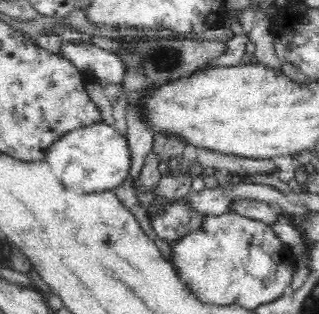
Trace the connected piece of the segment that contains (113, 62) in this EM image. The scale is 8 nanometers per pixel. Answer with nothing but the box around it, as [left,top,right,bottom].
[58,40,128,84]

